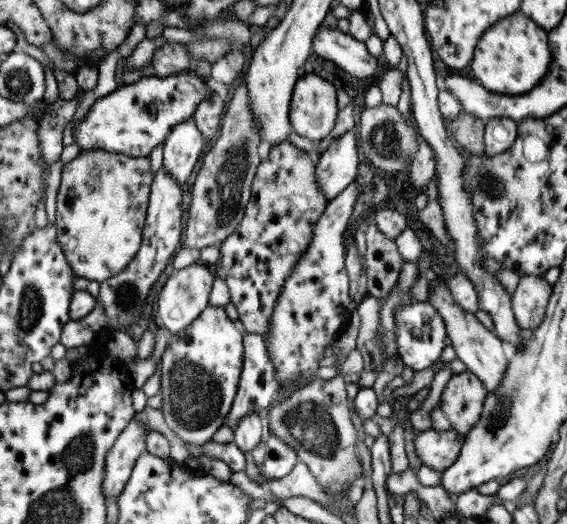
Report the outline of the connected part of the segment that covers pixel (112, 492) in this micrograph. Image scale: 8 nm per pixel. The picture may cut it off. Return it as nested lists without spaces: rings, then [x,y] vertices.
[[[130,420],[118,434],[112,447],[105,453],[105,468],[101,481],[101,494],[106,500],[117,497],[129,478],[138,455],[145,449],[144,436],[148,430],[142,424]]]

